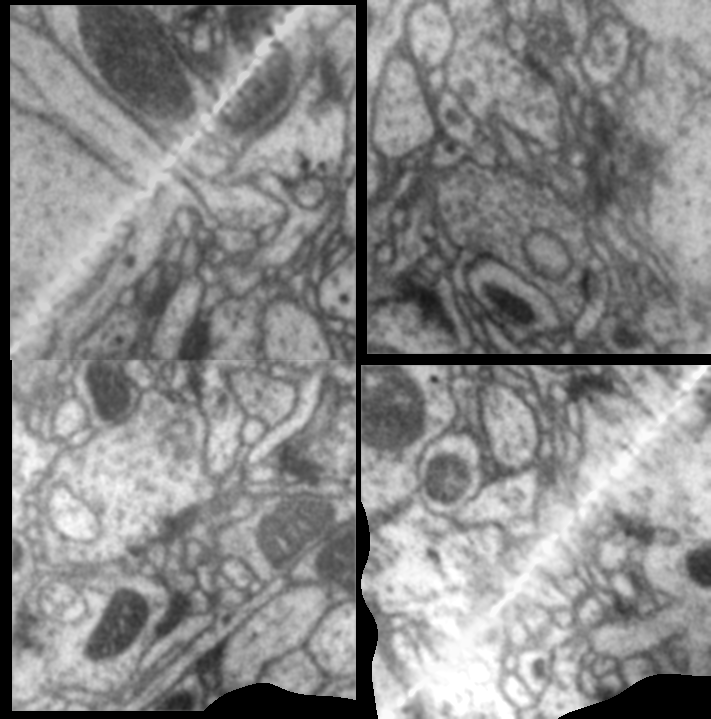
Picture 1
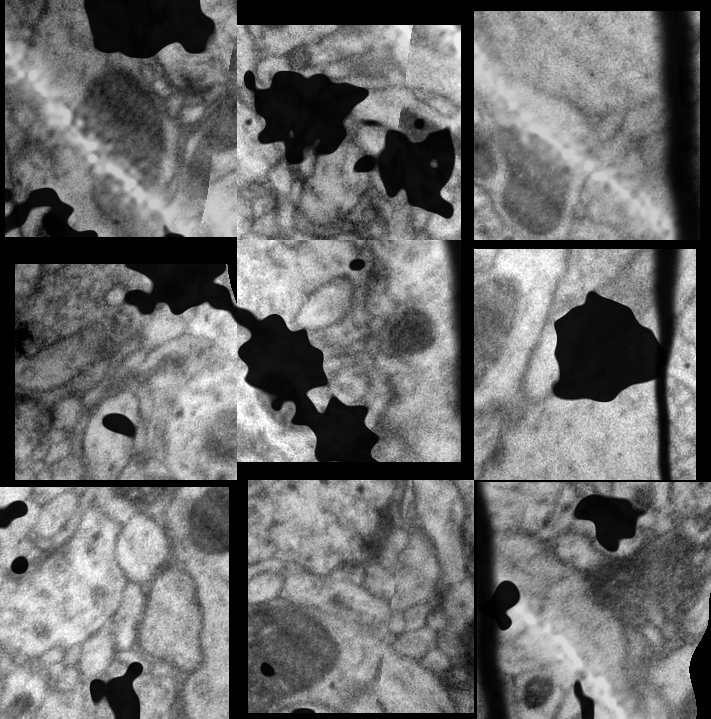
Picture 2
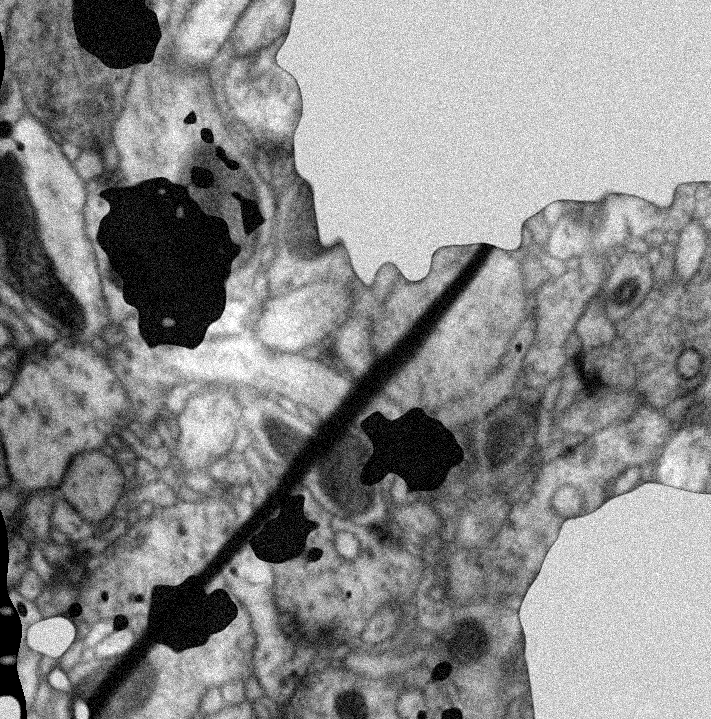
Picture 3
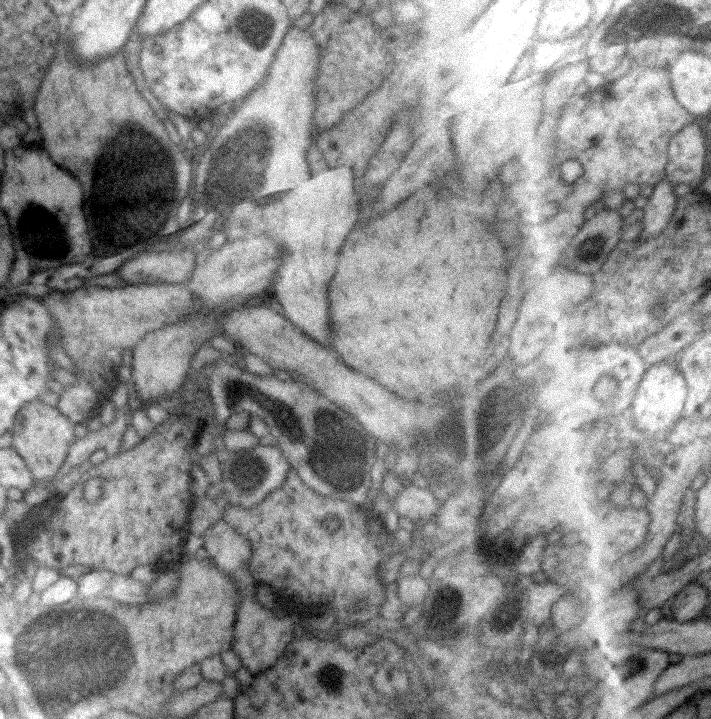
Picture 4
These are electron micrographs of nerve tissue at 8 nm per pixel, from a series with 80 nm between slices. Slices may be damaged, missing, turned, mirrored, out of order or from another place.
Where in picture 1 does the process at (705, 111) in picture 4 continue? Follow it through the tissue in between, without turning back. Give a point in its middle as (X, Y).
(428, 33)

